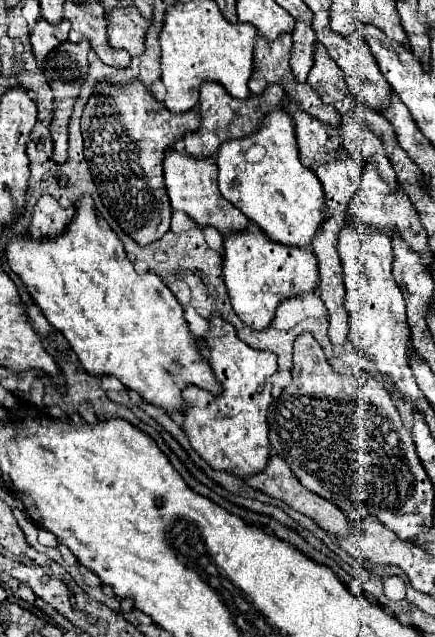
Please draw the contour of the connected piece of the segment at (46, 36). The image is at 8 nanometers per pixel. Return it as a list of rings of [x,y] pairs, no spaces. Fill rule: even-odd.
[[[42,17],[36,21],[36,25],[30,33],[30,43],[32,43],[32,51],[34,51],[36,61],[38,61],[40,67],[44,67],[42,63],[44,63],[46,55],[56,45],[60,45],[60,41],[68,39],[68,29],[64,29],[64,27],[70,27],[70,23],[66,19],[62,19],[62,23],[58,23],[58,25],[52,25]],[[58,27],[62,27],[62,29],[58,29]]]

